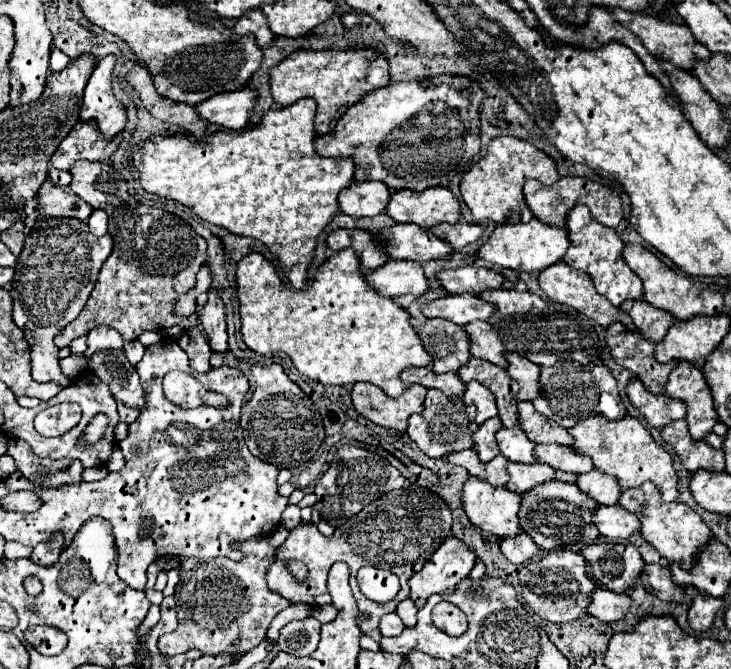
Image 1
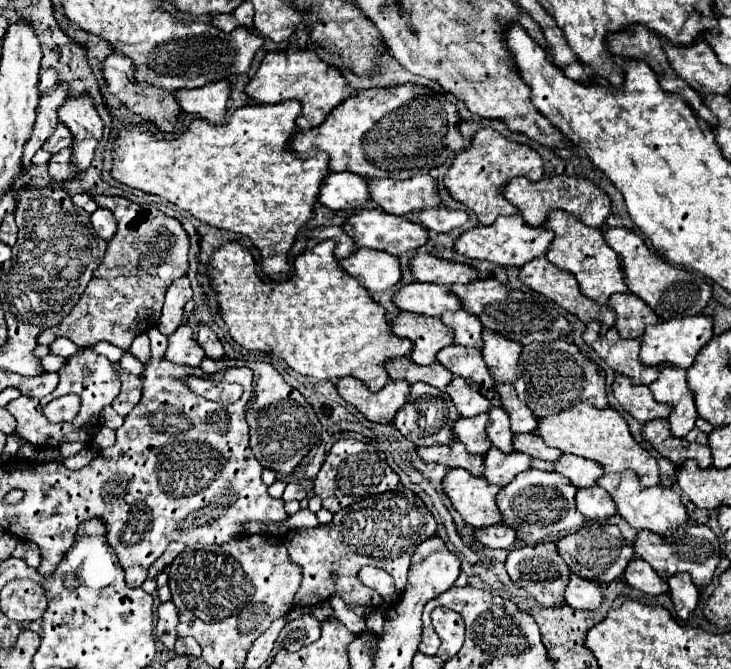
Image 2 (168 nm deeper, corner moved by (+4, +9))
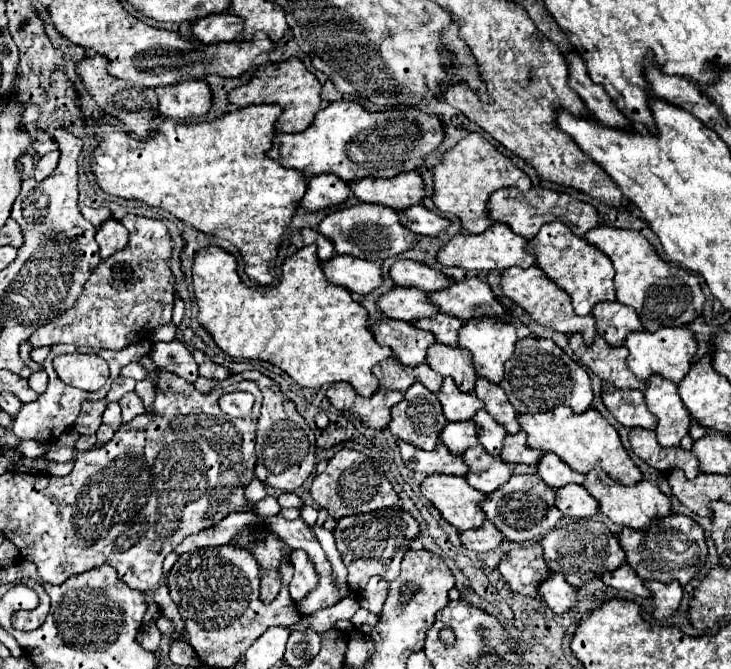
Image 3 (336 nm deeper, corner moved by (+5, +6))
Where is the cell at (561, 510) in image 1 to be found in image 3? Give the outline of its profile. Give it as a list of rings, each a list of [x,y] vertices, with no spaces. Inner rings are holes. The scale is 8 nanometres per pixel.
[[[537,474],[533,476],[511,476],[503,488],[497,492],[489,494],[483,502],[481,508],[507,540],[513,542],[539,542],[547,532],[551,532],[561,518],[565,516],[557,506],[555,506],[555,488],[547,486]]]

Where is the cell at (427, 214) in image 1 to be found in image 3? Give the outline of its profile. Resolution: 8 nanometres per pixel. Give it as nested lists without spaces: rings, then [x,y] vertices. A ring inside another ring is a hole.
[[[417,172],[399,174],[395,178],[361,178],[351,184],[351,192],[369,204],[383,204],[393,210],[405,210],[423,204],[425,186]]]

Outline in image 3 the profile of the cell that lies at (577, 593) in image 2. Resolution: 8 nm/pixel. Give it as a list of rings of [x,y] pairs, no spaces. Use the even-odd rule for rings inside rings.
[[[551,574],[539,586],[539,594],[555,614],[563,614],[563,612],[575,608],[577,600],[579,600],[577,590],[571,584],[567,584],[567,580],[559,574]]]

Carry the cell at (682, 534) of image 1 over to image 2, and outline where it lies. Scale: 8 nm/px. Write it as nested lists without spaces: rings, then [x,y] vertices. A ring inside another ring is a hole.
[[[622,471],[622,473],[604,473],[600,481],[596,481],[598,487],[606,489],[610,497],[614,499],[618,513],[634,527],[634,529],[648,529],[658,535],[670,535],[674,529],[678,529],[686,519],[686,507],[676,491],[664,485],[654,485],[654,487],[642,487],[638,477],[632,471]]]

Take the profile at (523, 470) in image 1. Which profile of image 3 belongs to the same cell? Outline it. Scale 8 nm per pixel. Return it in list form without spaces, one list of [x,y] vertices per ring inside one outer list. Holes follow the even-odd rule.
[[[483,446],[469,448],[463,454],[463,460],[469,464],[467,482],[485,494],[501,488],[515,472],[515,464],[501,460],[499,456],[491,456]]]

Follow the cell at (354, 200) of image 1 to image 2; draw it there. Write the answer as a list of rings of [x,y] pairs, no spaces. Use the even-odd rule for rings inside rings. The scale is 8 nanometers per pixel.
[[[328,173],[320,185],[318,201],[334,211],[362,209],[370,199],[366,179],[356,177],[356,173]]]

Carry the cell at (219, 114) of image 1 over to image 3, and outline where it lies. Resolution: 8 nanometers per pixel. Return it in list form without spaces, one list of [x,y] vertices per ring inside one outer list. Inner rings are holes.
[[[179,80],[171,88],[155,88],[159,112],[173,120],[197,120],[211,110],[213,94],[205,80]]]

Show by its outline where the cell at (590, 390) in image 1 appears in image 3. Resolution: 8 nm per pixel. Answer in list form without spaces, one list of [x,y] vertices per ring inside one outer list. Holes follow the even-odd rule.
[[[535,336],[517,340],[515,354],[505,368],[507,372],[501,386],[519,414],[547,412],[559,404],[573,408],[575,414],[583,414],[593,402],[593,388],[587,370],[579,362],[571,360],[553,340]]]

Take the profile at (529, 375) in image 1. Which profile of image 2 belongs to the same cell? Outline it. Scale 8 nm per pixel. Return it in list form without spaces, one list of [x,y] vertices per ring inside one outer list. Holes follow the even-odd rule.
[[[484,329],[482,357],[496,383],[514,383],[516,381],[516,365],[518,365],[520,351],[522,351],[520,343],[506,339],[500,333],[492,333],[492,331]]]

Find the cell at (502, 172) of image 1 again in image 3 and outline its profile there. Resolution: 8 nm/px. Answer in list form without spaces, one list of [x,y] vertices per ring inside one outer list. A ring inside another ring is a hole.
[[[471,132],[467,138],[463,138],[457,146],[447,150],[441,158],[441,162],[433,168],[435,176],[435,192],[433,192],[433,202],[441,212],[453,212],[457,218],[461,218],[463,228],[469,230],[471,234],[481,234],[489,226],[495,224],[491,214],[487,212],[487,202],[491,194],[499,188],[513,186],[519,190],[529,190],[531,180],[529,176],[517,168],[509,156],[503,156],[501,152],[493,150],[487,138],[479,132]]]

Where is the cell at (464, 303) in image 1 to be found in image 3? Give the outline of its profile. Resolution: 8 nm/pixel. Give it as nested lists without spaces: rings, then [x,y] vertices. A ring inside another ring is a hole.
[[[397,286],[391,292],[383,294],[377,300],[377,308],[387,318],[405,320],[405,322],[413,322],[425,316],[431,318],[439,312],[439,308],[431,302],[427,292],[417,288],[403,288],[403,286]]]

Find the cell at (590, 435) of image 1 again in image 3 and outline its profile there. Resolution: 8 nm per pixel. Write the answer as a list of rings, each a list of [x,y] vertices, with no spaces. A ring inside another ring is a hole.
[[[557,406],[551,412],[521,414],[519,424],[527,432],[527,444],[531,448],[537,448],[541,452],[555,452],[577,472],[587,474],[595,468],[601,468],[603,472],[629,486],[643,480],[641,470],[635,466],[635,462],[623,448],[617,430],[595,408],[589,408],[583,414],[575,414],[567,406]]]

